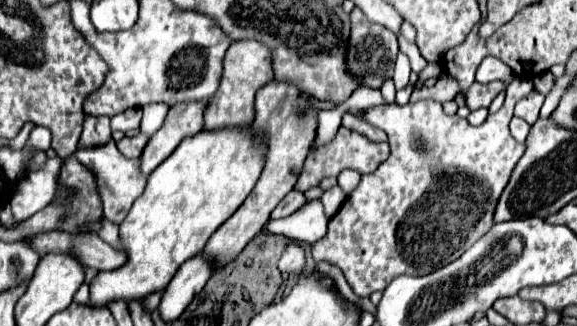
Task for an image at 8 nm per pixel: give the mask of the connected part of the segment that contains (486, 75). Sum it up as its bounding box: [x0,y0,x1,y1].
[475,56,513,84]

